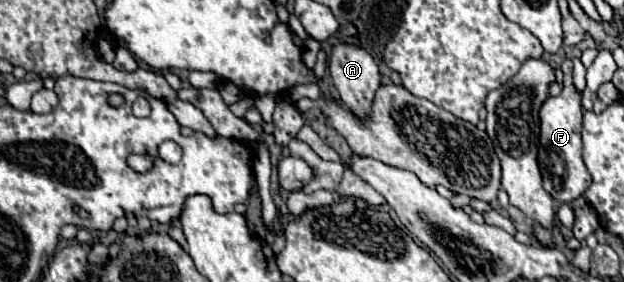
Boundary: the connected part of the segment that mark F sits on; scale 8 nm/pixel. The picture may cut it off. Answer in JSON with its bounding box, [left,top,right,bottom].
[538,60,592,202]

